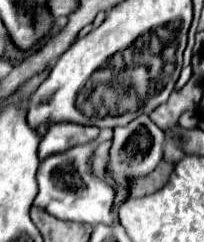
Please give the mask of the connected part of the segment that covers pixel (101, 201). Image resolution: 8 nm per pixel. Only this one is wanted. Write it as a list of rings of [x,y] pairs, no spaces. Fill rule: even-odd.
[[[104,129],[94,143],[80,145],[80,147],[68,149],[68,153],[58,153],[48,157],[38,169],[40,191],[34,199],[34,205],[46,209],[50,215],[64,221],[78,221],[78,223],[90,223],[90,225],[120,223],[118,211],[114,207],[114,191],[104,181],[92,177],[90,173],[90,155],[98,147],[98,143],[102,143],[104,139],[110,139],[110,129]]]

